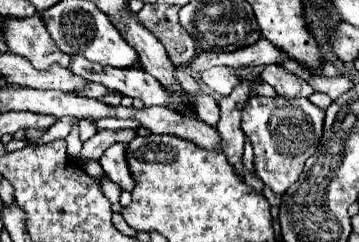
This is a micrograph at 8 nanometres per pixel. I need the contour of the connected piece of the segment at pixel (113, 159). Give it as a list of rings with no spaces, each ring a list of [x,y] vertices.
[[[113,144],[105,154],[99,158],[99,164],[103,166],[109,180],[113,180],[123,190],[133,190],[133,174],[129,172],[129,162],[125,162],[125,148],[127,144]]]

